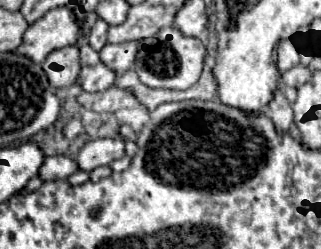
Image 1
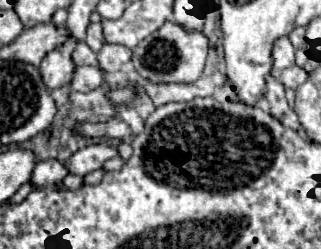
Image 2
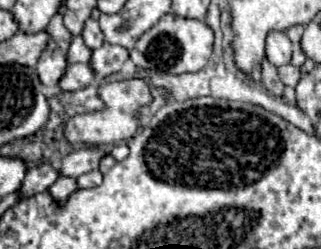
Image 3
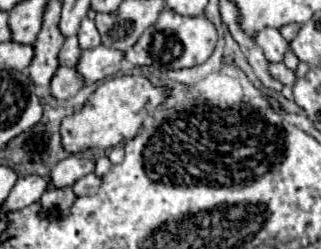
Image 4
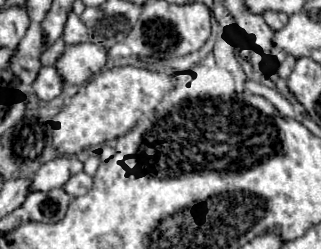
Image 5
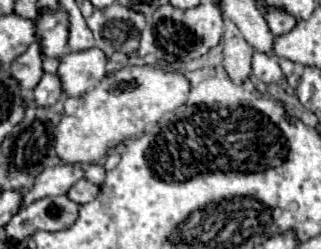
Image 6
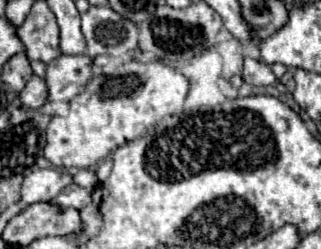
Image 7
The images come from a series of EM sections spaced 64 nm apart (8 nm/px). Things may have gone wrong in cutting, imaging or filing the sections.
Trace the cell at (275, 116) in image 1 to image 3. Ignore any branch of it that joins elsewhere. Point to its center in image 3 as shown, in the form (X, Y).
(270, 79)

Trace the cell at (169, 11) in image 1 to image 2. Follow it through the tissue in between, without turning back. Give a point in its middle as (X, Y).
(142, 18)

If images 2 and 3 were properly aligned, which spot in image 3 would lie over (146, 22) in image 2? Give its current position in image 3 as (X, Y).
(147, 20)

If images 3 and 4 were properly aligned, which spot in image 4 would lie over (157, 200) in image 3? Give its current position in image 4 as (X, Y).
(156, 202)

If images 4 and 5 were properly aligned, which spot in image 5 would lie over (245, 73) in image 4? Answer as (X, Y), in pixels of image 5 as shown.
(237, 66)

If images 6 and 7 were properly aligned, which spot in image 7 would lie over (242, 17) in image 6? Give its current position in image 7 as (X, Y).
(237, 19)

